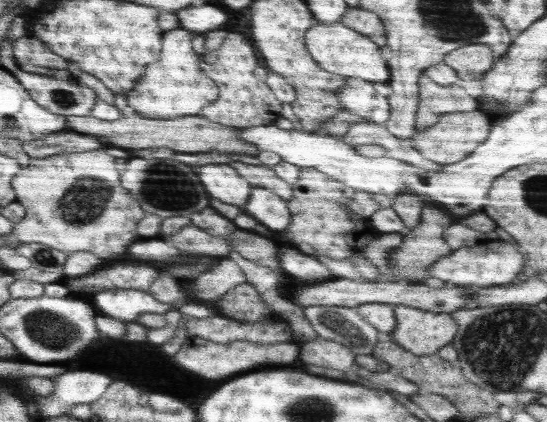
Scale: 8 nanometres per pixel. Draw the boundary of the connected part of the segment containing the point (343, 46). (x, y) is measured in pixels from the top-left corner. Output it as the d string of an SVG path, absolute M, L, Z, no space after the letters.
M340 21L311 26L310 30L306 32L305 43L311 57L326 72L343 77L348 76L348 78L364 78L370 82L384 82L386 78L390 78L388 64L380 56L380 47L376 46L370 37L344 26Z

